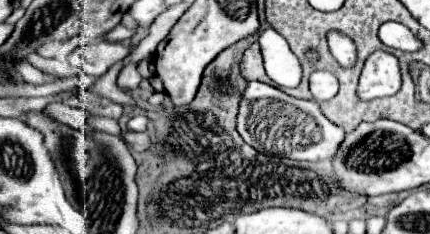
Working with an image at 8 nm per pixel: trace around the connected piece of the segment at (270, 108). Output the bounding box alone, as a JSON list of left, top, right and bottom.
[238,81,346,161]

